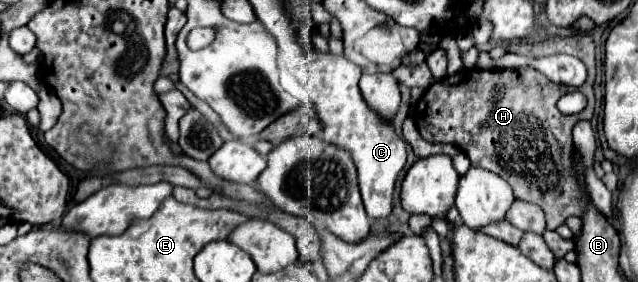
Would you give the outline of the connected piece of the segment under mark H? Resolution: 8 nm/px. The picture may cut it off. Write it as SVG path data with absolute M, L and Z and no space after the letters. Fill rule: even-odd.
M574 34L574 36L552 36L540 42L514 42L506 46L508 52L528 58L540 58L540 56L552 56L552 54L570 54L580 58L588 68L588 78L582 86L570 88L564 84L550 82L542 72L536 68L524 66L524 68L504 68L504 70L480 70L480 68L462 68L454 76L444 76L436 80L432 86L426 88L424 96L414 108L414 122L418 132L428 142L450 142L458 146L474 166L486 168L490 172L496 172L498 176L506 178L506 182L512 186L514 196L532 204L538 204L546 214L546 228L556 230L560 224L566 222L568 216L582 216L582 190L570 176L570 148L572 148L572 126L582 118L590 120L594 114L594 42L590 34ZM578 90L586 96L588 106L580 114L562 114L556 106L560 96L566 92Z

